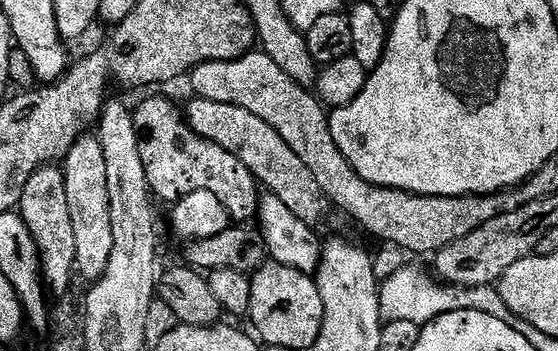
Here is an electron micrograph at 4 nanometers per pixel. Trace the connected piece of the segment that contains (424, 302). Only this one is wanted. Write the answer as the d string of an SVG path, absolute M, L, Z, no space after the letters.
M400 268L387 281L380 285L380 319L384 322L414 322L418 325L429 324L442 314L458 310L478 310L490 314L499 320L511 321L513 314L502 302L495 287L460 288L456 284L441 282L431 271L423 272L420 268Z

